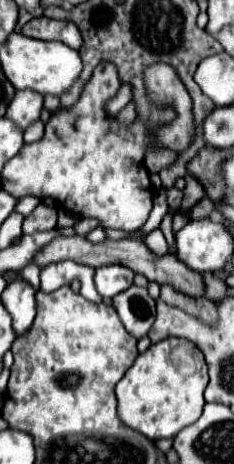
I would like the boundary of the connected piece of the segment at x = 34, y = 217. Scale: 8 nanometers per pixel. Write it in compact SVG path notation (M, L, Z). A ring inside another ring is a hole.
M40 202L34 208L34 212L24 218L24 228L22 230L24 230L24 234L32 234L32 232L38 232L38 230L54 230L56 220L58 220L56 208Z

